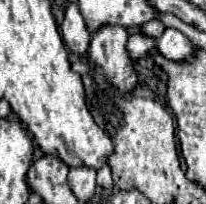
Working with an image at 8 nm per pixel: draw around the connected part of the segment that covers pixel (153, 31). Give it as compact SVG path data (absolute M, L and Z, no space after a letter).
M150 20L150 22L146 22L146 24L140 28L140 32L142 32L144 36L148 36L148 38L160 38L162 32L164 32L164 24L162 24L160 20Z

